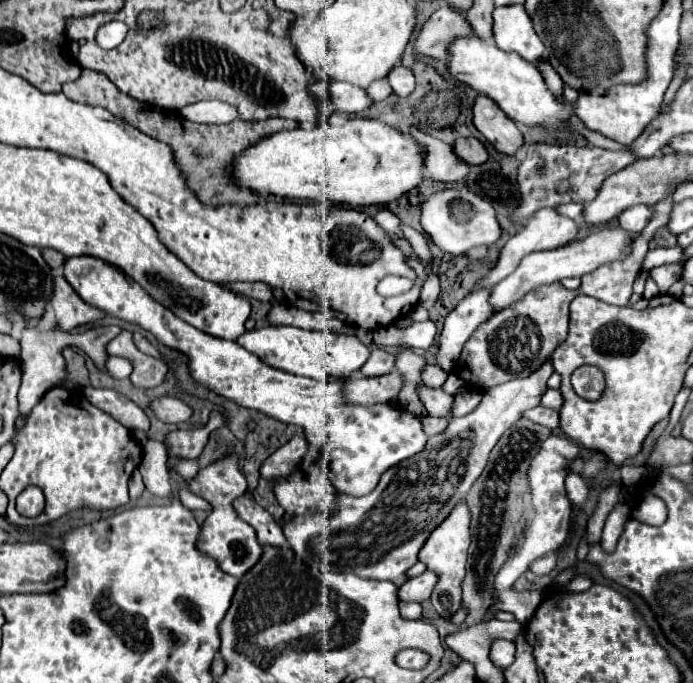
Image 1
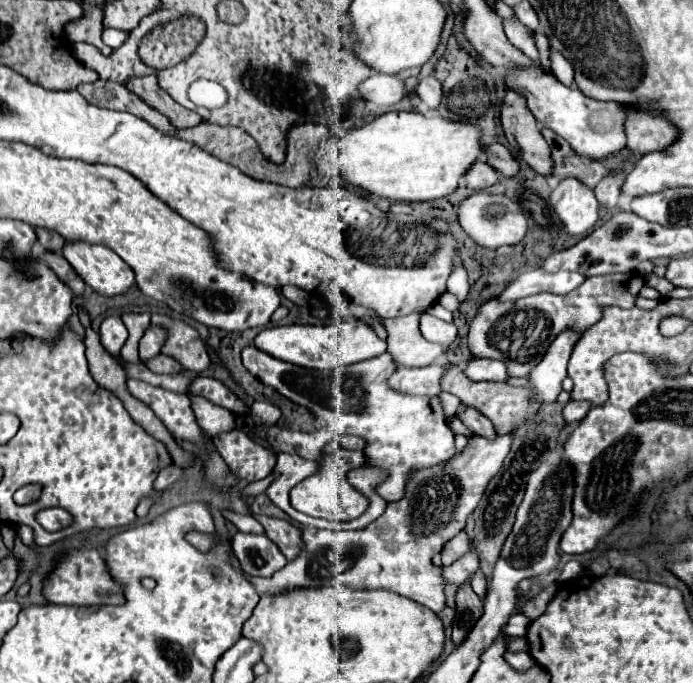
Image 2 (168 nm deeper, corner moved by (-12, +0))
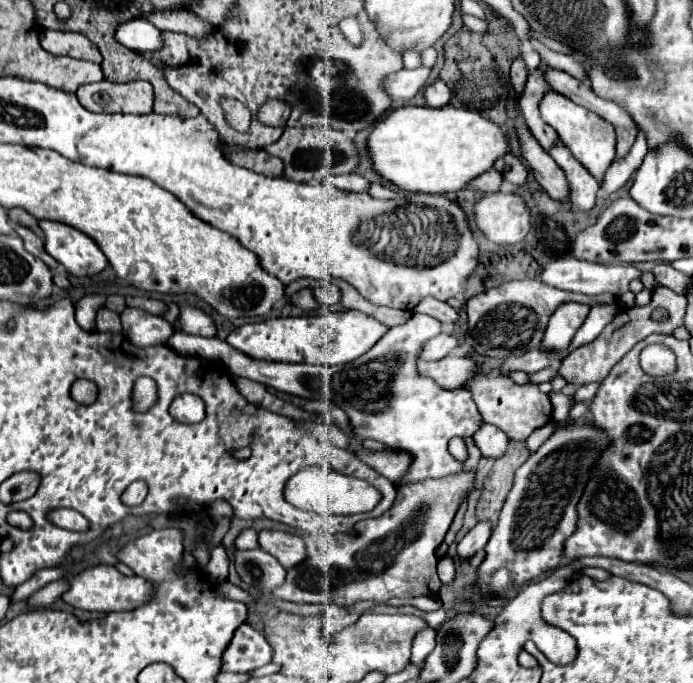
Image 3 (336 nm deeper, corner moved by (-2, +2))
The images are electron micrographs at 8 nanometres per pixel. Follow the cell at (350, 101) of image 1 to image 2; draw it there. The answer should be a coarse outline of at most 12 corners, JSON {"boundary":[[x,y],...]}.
{"boundary":[[372,75],[358,85],[364,101],[388,107],[406,95],[394,75]]}

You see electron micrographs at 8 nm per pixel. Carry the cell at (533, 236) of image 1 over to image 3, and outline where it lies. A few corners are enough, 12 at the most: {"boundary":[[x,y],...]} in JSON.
{"boundary":[[560,139],[550,155],[568,177],[572,207],[594,207],[598,181]]}

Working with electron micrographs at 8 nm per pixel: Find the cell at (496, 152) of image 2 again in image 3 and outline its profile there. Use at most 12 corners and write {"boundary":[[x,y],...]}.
{"boundary":[[508,153],[494,165],[504,179],[526,185],[528,169]]}

